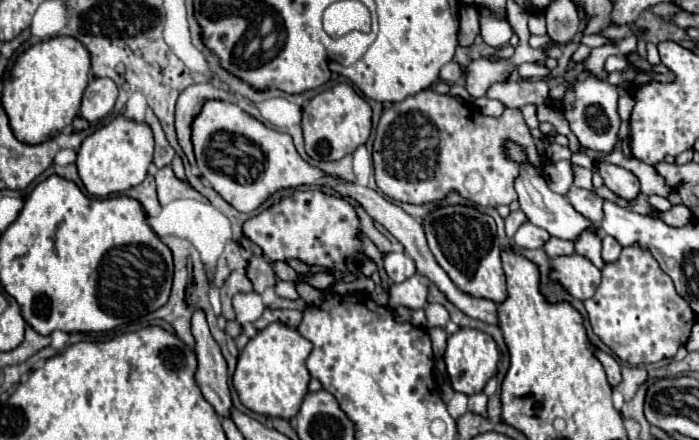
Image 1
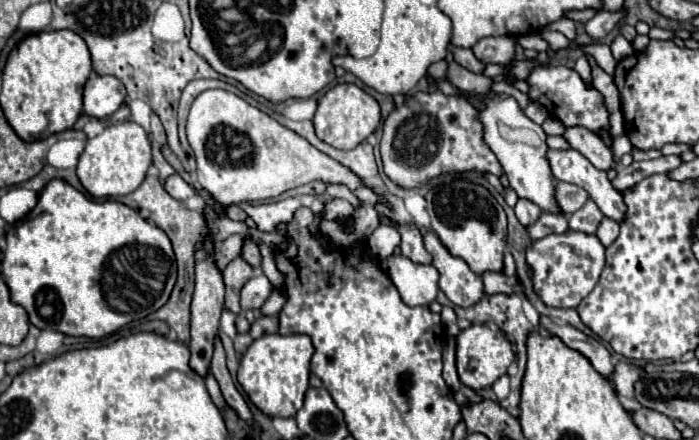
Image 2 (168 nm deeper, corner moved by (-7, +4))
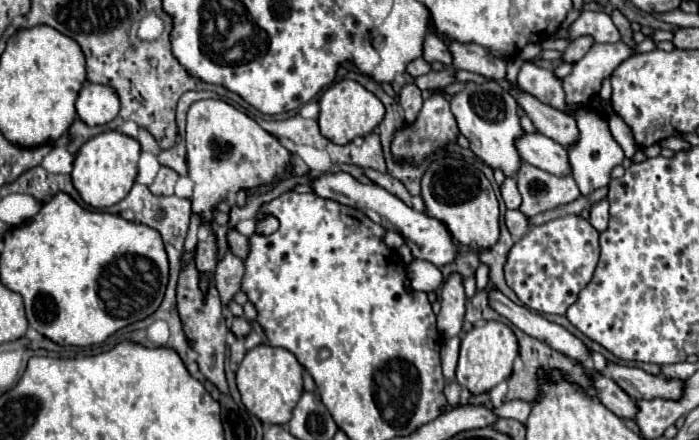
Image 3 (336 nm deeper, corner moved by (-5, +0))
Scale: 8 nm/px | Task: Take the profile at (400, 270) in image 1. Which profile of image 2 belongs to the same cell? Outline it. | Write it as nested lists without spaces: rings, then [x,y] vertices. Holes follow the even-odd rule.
[[[381,218],[379,220],[385,220],[385,224],[393,226],[399,230],[401,234],[401,250],[403,250],[403,256],[411,258],[413,262],[419,262],[419,264],[431,264],[431,254],[425,250],[425,244],[423,244],[423,234],[419,230],[419,226],[415,224],[407,224],[407,226],[401,226],[389,218]]]

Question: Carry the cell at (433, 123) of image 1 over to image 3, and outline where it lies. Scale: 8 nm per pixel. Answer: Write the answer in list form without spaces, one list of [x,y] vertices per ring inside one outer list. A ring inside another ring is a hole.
[[[433,94],[431,98],[427,98],[423,102],[423,108],[417,114],[415,122],[405,124],[403,128],[399,128],[395,132],[393,142],[391,142],[391,154],[393,154],[395,162],[407,162],[407,164],[417,162],[417,164],[421,164],[427,156],[431,156],[431,152],[439,152],[439,150],[445,150],[449,144],[457,144],[459,134],[461,132],[457,130],[457,120],[453,118],[449,102],[443,96]]]

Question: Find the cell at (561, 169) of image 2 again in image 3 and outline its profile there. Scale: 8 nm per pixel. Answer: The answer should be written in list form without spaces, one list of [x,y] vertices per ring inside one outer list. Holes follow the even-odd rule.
[[[525,134],[521,140],[517,140],[519,154],[525,162],[531,166],[537,166],[549,174],[555,176],[565,176],[571,174],[569,166],[569,156],[567,150],[557,144],[555,140],[543,136],[543,134]]]

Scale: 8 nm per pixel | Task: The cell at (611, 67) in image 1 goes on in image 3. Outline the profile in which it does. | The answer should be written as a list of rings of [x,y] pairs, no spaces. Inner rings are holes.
[[[581,12],[577,22],[571,26],[571,38],[579,38],[583,34],[593,34],[597,42],[619,42],[619,32],[611,16],[605,12]]]

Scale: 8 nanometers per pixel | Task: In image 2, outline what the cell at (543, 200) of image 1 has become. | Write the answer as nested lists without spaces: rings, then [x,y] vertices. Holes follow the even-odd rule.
[[[487,94],[483,96],[483,108],[477,110],[477,118],[483,124],[483,142],[497,156],[509,186],[517,192],[519,198],[527,198],[535,202],[539,208],[559,214],[555,206],[555,180],[551,168],[547,166],[547,134],[539,124],[529,120],[525,112],[519,108],[517,100],[507,94]]]

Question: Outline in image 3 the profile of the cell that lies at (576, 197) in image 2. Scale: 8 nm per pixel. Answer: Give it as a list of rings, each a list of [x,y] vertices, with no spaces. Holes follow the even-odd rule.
[[[523,164],[517,174],[517,186],[523,196],[523,214],[537,216],[541,212],[575,202],[581,194],[571,176],[559,178],[535,166]]]

